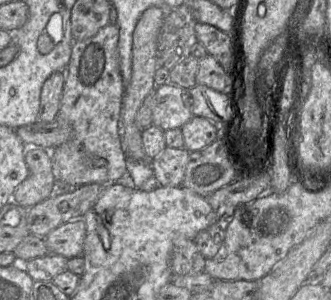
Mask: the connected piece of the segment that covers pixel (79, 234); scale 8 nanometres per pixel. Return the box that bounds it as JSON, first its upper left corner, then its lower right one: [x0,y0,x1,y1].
[44,216,86,259]

